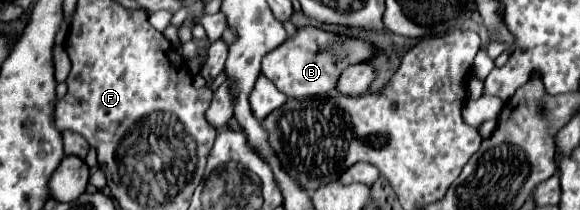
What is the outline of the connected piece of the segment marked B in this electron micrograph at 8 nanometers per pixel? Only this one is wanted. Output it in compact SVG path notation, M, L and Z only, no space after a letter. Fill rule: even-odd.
M307 26L299 28L293 38L287 38L279 48L265 54L263 74L277 86L277 90L287 94L289 98L317 96L335 90L341 70L351 64L363 62L367 56L371 56L371 46L363 40L339 38L319 28Z

